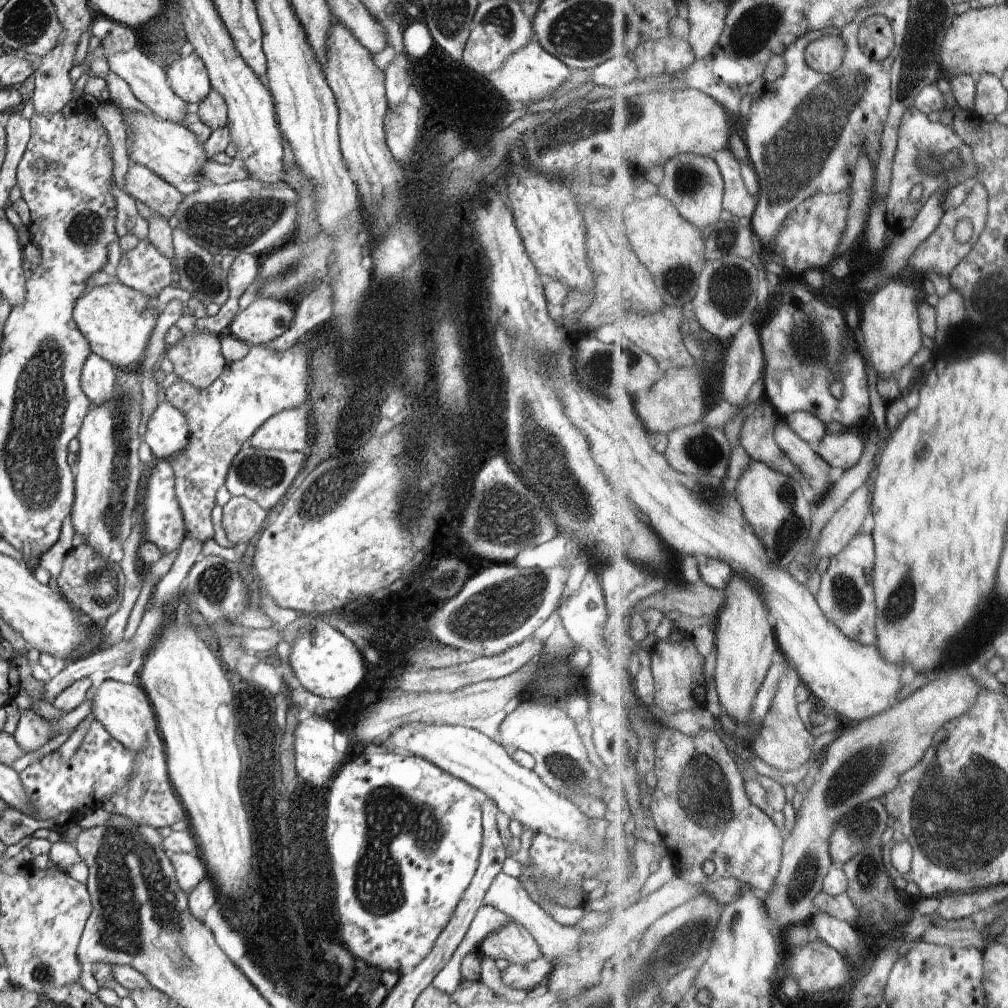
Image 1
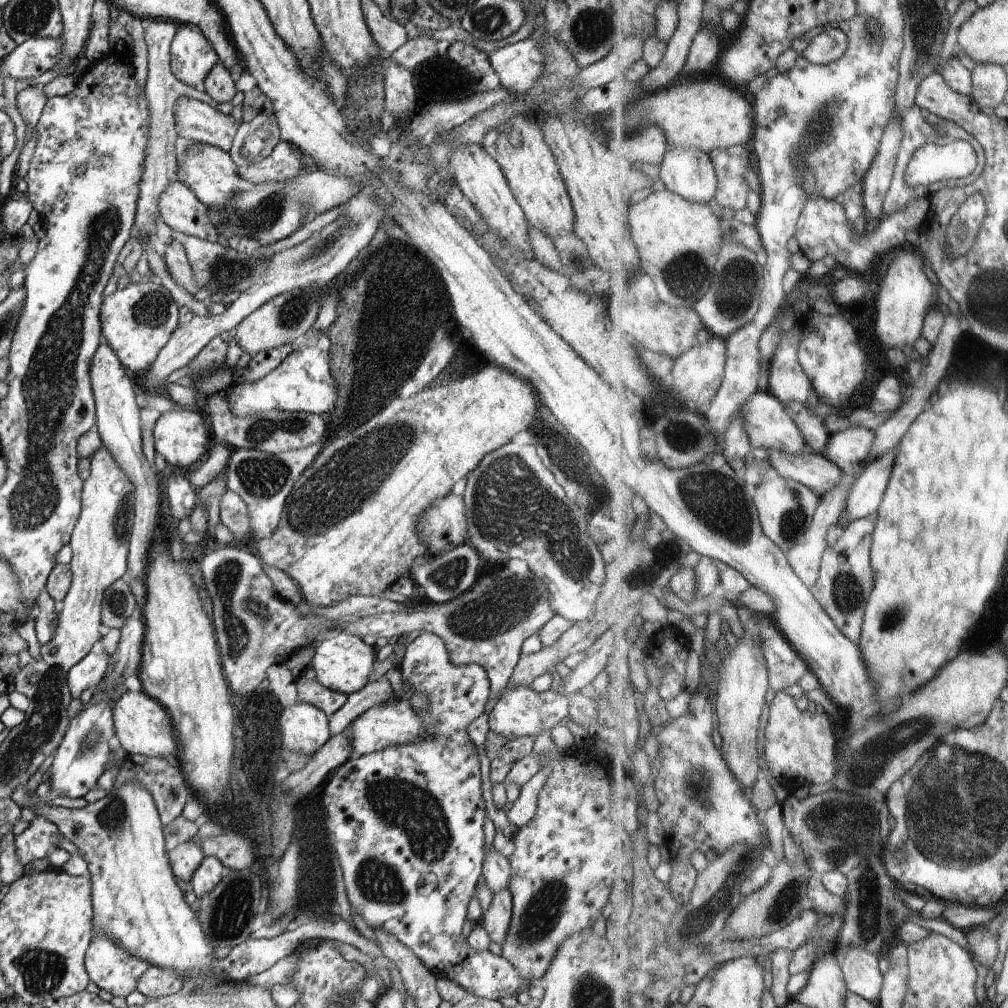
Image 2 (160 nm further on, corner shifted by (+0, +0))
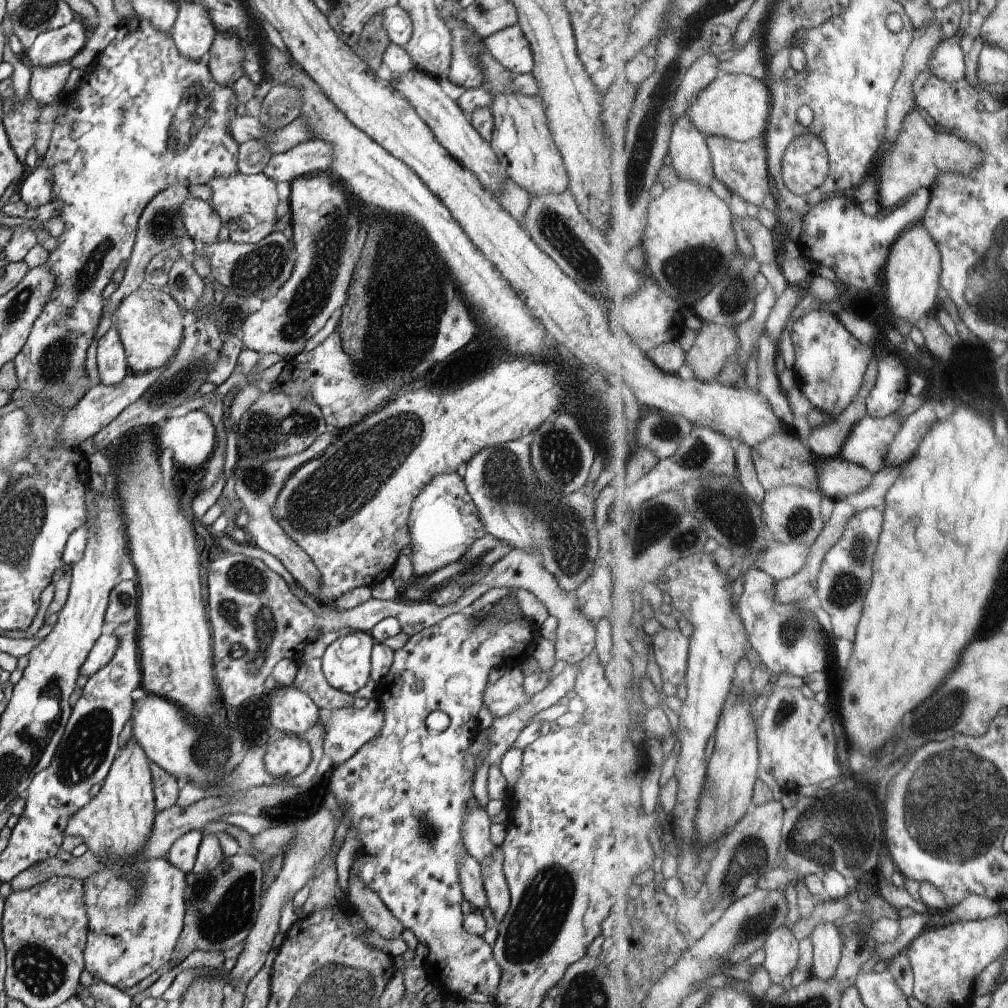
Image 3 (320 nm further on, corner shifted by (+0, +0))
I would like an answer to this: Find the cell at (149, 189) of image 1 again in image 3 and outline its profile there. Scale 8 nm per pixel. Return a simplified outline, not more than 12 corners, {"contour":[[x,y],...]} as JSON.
{"contour":[[189,196],[181,208],[187,235],[211,245],[222,220],[211,202]]}

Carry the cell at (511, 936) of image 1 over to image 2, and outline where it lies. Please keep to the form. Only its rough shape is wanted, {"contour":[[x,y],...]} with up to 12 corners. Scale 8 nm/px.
{"contour":[[509,890],[492,898],[482,916],[490,942],[502,946],[512,922]]}

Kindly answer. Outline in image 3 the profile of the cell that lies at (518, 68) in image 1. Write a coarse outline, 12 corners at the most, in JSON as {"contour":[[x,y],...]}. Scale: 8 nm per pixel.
{"contour":[[518,23],[484,46],[514,76],[532,72],[533,52]]}

